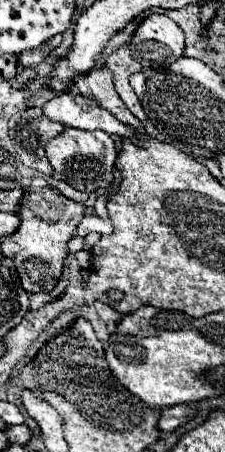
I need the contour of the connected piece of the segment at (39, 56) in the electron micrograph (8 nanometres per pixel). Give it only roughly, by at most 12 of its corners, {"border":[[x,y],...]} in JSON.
{"border":[[46,44],[22,52],[18,66],[38,66],[46,58]]}

